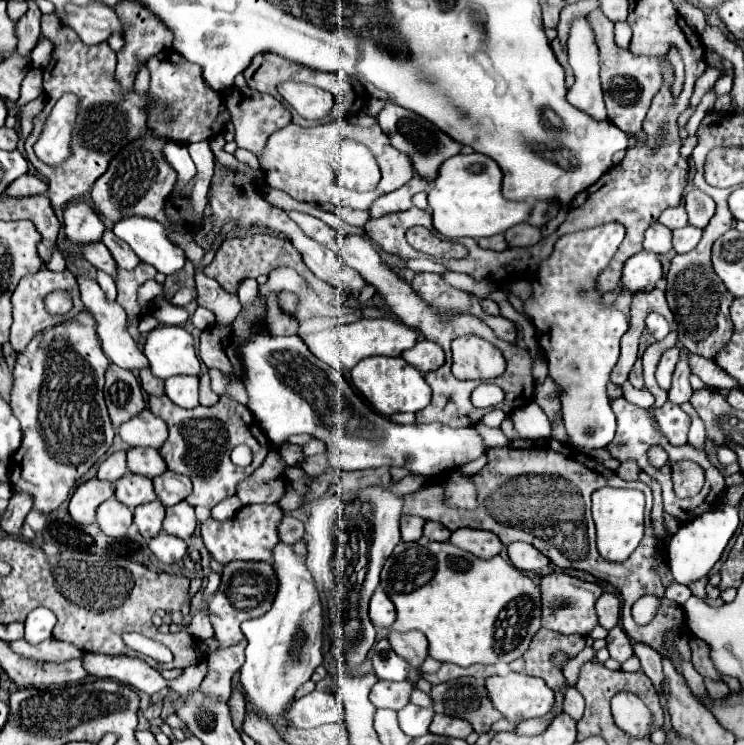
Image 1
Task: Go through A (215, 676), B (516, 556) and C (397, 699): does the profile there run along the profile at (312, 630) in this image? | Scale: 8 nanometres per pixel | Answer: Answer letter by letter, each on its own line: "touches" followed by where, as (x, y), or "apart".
A: touches (244, 654)
B: apart
C: apart

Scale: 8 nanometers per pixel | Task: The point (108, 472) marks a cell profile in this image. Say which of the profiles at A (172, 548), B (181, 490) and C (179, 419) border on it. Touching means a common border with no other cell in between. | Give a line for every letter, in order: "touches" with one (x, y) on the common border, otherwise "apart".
A: apart
B: apart
C: apart

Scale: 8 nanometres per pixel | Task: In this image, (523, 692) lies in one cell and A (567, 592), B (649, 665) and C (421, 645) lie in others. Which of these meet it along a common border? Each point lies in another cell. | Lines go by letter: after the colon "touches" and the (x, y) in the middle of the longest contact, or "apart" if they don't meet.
A: apart
B: apart
C: apart

